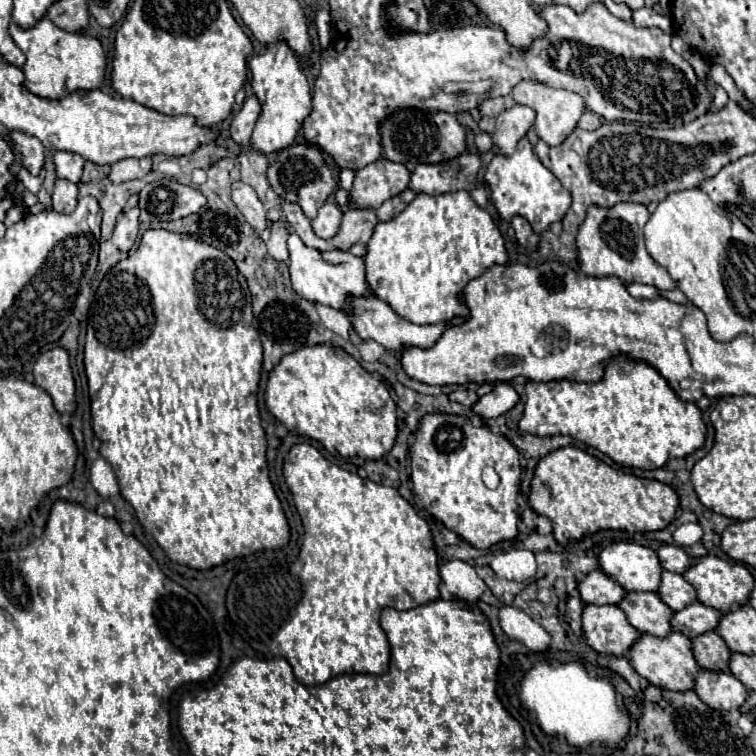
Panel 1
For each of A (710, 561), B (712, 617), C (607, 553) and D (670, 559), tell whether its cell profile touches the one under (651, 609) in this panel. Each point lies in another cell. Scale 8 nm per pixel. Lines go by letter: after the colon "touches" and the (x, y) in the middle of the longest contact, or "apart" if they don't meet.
A: apart
B: touches (669, 621)
C: touches (641, 591)
D: apart

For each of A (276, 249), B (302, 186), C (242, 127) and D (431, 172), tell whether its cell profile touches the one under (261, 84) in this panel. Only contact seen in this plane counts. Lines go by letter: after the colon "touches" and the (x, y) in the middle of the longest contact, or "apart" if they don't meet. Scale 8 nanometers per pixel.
A: apart
B: touches (281, 149)
C: touches (257, 119)
D: apart

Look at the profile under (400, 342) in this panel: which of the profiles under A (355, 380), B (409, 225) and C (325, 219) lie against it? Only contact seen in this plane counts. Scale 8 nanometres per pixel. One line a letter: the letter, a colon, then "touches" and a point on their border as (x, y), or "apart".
A: apart
B: touches (409, 320)
C: apart

